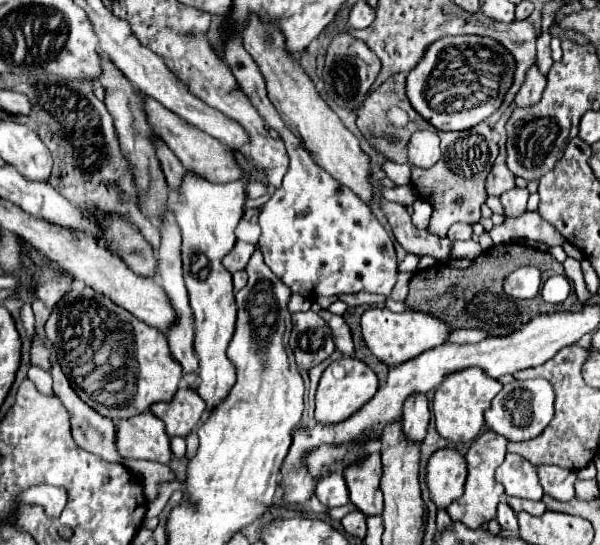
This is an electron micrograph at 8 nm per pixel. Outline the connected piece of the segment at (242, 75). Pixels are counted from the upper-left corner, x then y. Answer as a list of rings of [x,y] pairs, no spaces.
[[[237,31],[227,35],[223,59],[235,75],[241,91],[251,99],[257,111],[261,111],[261,117],[267,119],[267,125],[279,131],[289,155],[289,171],[283,177],[281,187],[263,205],[259,215],[259,225],[263,231],[259,245],[267,267],[293,293],[303,297],[359,291],[389,297],[397,283],[397,257],[385,227],[349,187],[343,187],[337,179],[327,175],[327,171],[315,165],[301,139],[297,139],[297,135],[293,135],[281,123],[279,113],[267,97],[265,79],[257,63],[243,49],[241,35]]]

